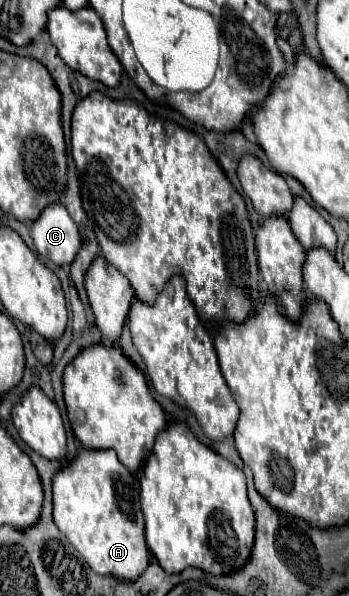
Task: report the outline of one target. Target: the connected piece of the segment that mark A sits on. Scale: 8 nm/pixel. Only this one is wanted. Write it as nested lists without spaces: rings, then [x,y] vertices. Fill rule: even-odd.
[[[81,448],[67,466],[57,470],[53,476],[53,520],[61,534],[65,534],[65,538],[79,552],[79,556],[101,576],[133,580],[139,578],[149,564],[145,522],[139,506],[139,480],[119,462],[113,450]]]

